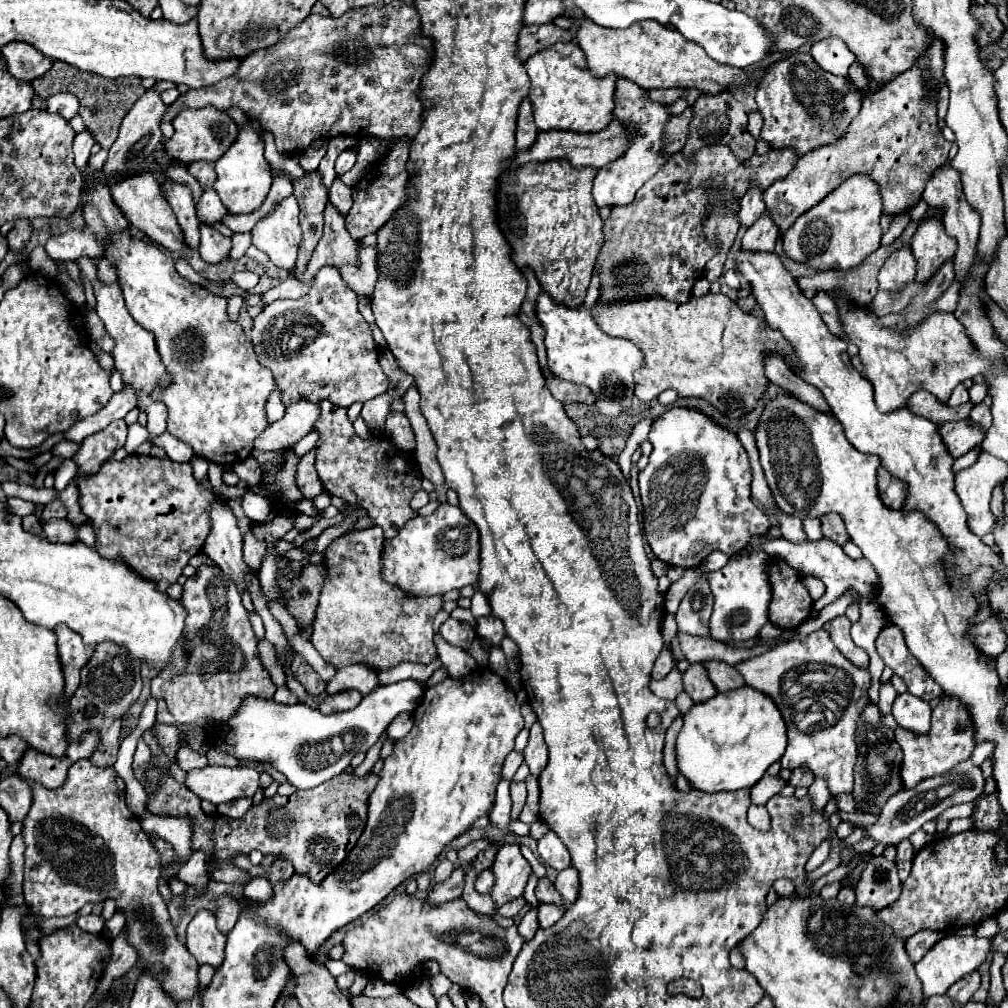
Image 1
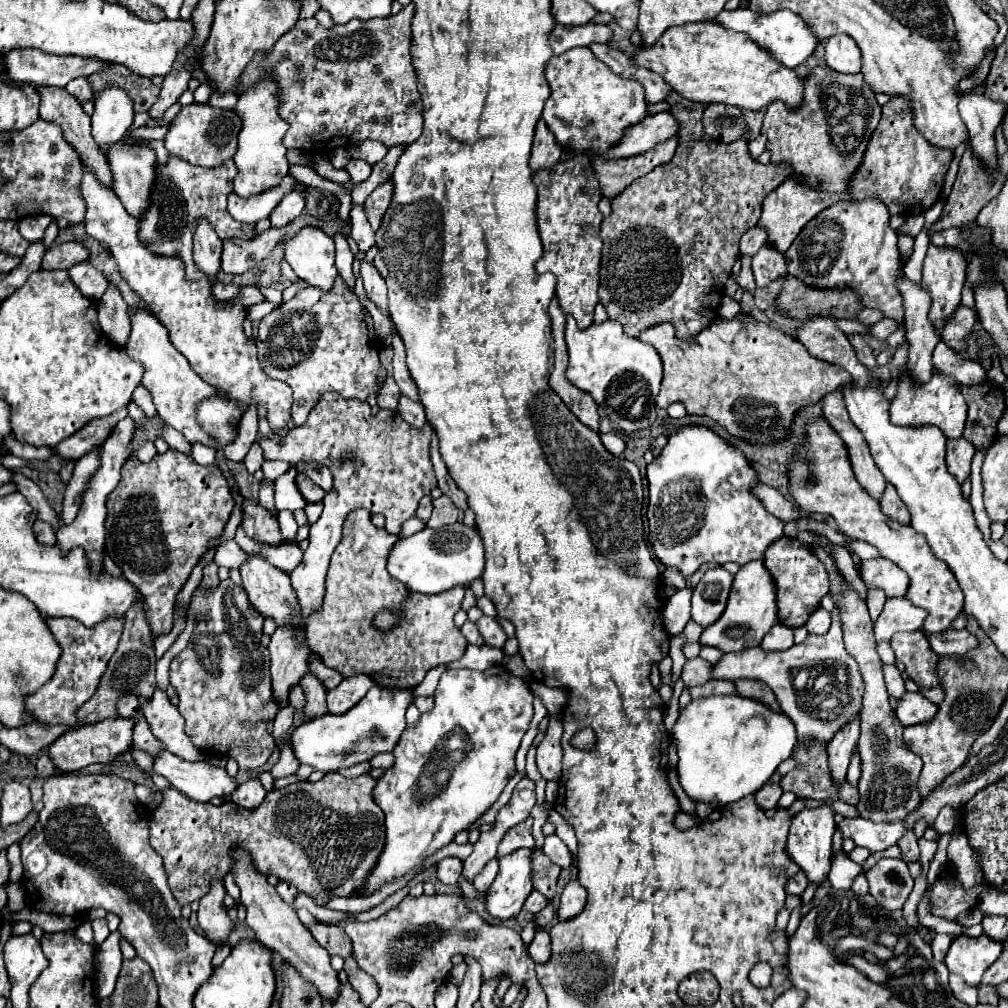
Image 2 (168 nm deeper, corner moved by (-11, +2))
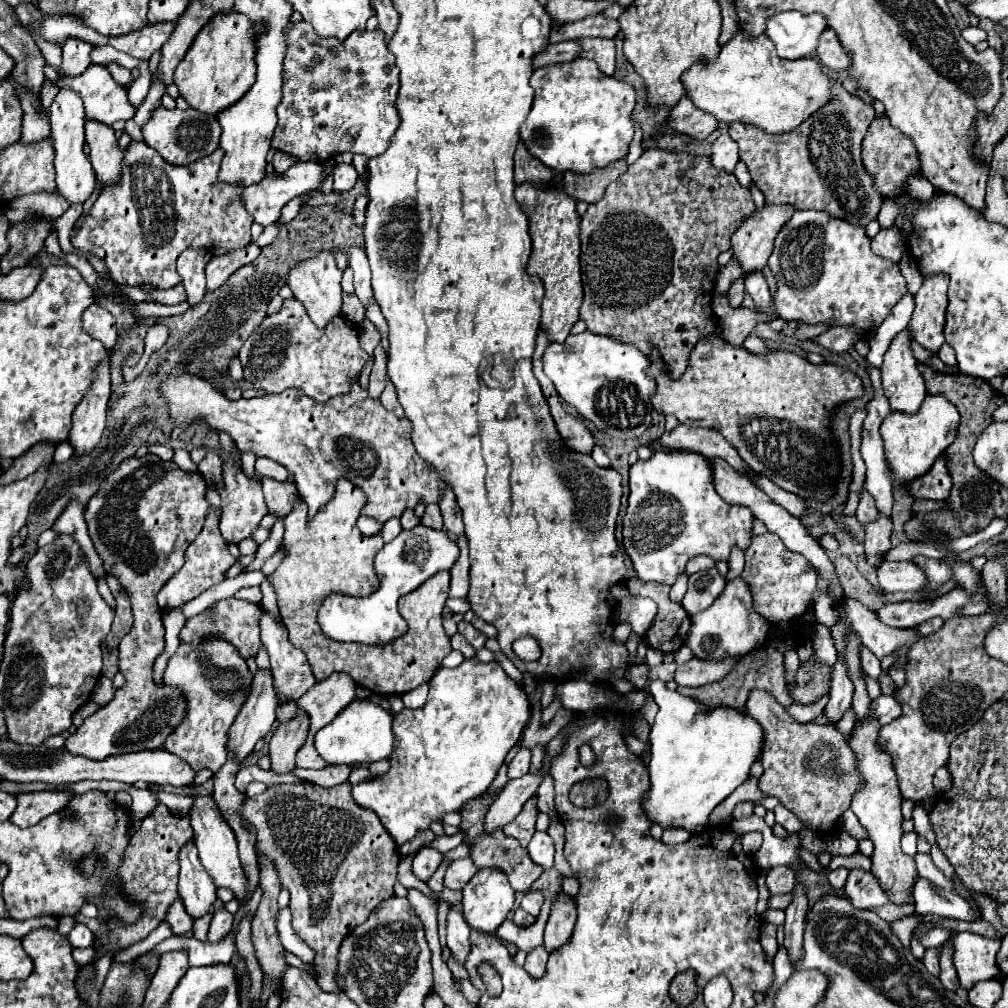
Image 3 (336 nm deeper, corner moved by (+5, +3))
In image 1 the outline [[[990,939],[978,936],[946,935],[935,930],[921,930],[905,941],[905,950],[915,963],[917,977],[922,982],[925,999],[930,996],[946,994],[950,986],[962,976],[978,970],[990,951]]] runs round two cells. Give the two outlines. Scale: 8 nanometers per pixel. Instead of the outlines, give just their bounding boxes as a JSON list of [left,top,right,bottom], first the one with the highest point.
[[905,930,944,963],[915,935,990,999]]

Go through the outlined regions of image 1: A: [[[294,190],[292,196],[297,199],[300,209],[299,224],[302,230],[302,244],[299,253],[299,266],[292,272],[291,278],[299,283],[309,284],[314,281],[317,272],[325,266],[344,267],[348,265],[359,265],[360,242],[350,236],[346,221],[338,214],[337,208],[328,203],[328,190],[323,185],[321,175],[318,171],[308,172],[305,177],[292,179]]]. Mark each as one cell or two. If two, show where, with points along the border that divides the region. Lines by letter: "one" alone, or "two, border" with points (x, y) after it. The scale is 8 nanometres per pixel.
A: two, border (328, 203), (323, 210), (324, 223), (321, 237), (316, 243), (305, 269), (295, 278)

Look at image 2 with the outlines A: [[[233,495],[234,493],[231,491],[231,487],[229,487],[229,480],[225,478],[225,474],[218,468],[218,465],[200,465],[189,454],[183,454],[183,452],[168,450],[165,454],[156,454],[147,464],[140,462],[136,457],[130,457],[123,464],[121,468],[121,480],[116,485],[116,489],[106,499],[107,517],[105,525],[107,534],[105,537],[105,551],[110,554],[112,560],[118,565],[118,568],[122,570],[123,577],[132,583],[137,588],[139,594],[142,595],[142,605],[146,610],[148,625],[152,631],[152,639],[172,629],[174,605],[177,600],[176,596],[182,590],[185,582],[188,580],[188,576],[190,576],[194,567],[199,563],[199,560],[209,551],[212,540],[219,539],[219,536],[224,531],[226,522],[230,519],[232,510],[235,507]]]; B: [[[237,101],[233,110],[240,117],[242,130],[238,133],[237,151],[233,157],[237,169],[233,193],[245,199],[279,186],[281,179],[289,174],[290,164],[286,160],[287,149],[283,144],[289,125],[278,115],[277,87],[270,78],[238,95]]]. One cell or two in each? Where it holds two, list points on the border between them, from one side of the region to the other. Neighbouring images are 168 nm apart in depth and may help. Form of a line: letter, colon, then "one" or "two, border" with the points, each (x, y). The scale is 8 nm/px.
A: one
B: one

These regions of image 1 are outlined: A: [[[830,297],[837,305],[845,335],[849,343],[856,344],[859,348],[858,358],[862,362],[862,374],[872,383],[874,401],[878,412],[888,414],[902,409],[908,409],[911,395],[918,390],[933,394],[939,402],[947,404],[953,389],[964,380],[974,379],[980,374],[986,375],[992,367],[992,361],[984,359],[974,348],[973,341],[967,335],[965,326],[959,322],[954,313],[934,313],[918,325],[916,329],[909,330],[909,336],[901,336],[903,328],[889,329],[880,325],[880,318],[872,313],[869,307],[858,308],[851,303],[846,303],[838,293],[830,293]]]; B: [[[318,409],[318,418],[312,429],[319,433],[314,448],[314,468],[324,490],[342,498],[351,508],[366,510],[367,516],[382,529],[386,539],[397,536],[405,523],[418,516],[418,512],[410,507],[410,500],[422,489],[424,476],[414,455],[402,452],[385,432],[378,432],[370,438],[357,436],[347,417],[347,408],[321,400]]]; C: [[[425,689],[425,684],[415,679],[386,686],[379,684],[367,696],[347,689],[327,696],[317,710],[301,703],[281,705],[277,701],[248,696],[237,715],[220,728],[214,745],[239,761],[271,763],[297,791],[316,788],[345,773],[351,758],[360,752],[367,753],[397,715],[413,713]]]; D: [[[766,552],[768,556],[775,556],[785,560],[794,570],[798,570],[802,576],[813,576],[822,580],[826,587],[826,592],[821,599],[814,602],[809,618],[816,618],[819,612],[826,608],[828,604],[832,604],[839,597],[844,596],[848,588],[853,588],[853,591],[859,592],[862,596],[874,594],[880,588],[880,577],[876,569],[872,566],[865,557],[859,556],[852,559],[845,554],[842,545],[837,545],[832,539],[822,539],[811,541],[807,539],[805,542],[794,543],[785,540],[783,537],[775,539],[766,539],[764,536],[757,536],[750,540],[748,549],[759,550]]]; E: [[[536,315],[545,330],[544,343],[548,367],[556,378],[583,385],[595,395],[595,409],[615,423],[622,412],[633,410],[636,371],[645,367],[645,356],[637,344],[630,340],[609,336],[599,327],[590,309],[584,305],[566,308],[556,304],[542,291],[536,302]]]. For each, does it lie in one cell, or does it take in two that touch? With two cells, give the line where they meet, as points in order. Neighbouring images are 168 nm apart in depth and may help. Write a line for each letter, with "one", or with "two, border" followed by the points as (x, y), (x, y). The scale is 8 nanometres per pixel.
A: one
B: one
C: two, border (363, 696), (354, 707), (344, 711), (325, 714), (318, 708)
D: one
E: one

